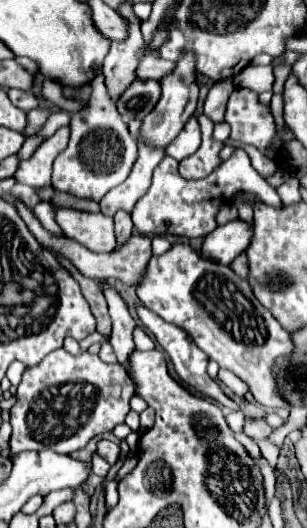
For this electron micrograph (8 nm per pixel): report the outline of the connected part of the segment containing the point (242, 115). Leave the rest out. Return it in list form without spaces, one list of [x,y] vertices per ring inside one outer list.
[[[236,88],[228,100],[226,122],[232,128],[230,138],[240,144],[252,144],[260,152],[272,144],[276,124],[270,108],[258,102],[258,94],[248,88]]]

